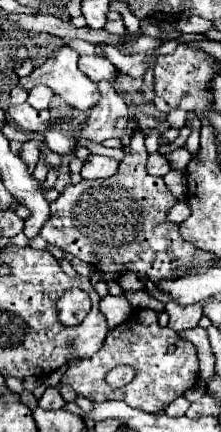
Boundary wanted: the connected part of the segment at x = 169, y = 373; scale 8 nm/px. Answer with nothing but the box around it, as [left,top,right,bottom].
[61,309,199,413]

